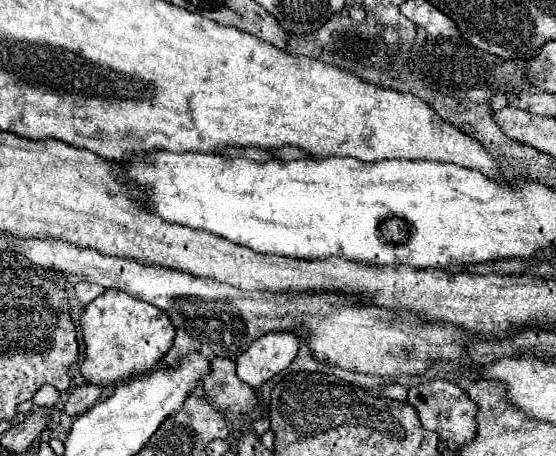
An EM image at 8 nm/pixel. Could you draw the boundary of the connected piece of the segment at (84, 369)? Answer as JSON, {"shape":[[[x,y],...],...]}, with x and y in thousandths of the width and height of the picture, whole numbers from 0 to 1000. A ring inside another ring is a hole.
{"shape":[[[210,632],[189,636],[189,645],[174,649],[146,693],[149,746],[153,746],[153,794],[146,803],[146,820],[164,842],[196,846],[200,838],[225,833],[239,825],[239,816],[268,816],[279,798],[300,776],[311,759],[315,719],[304,693],[254,662]]]}

